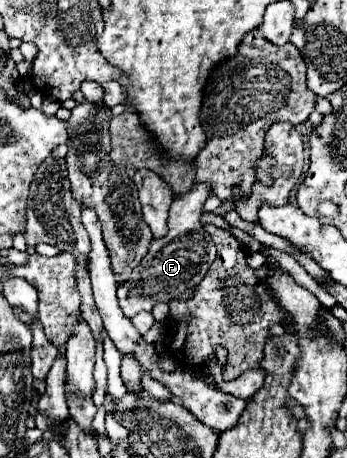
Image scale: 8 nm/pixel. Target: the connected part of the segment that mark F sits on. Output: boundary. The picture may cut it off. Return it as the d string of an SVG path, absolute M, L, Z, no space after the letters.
M196 184L190 188L188 194L174 200L170 206L168 216L168 234L162 238L152 238L148 254L138 264L134 276L122 284L118 284L118 300L124 316L134 318L138 312L152 312L152 308L160 302L170 302L178 294L194 288L204 274L208 272L210 264L216 258L216 248L200 224L202 206L210 196L210 186Z

